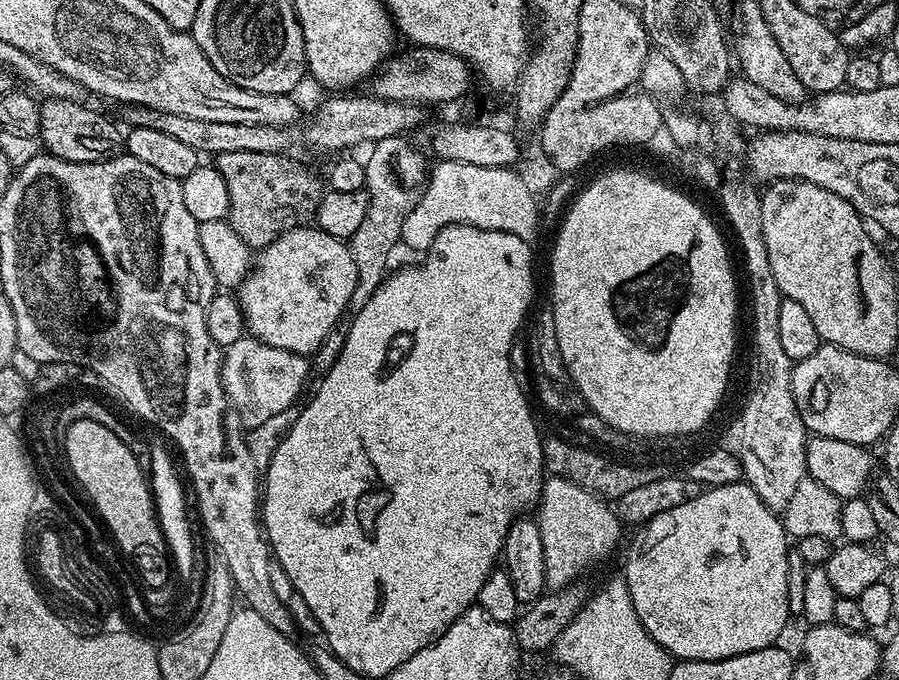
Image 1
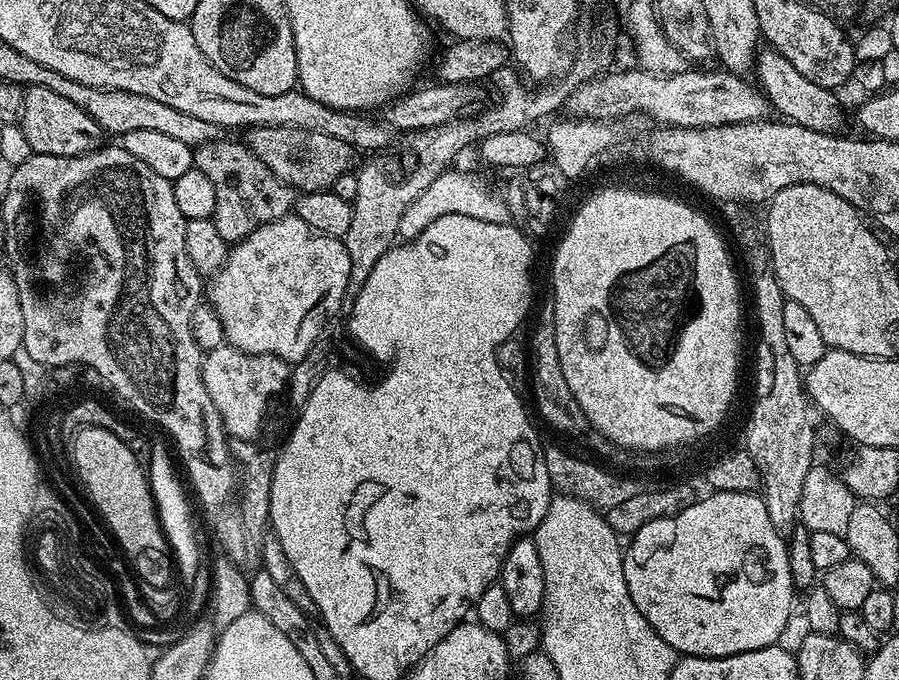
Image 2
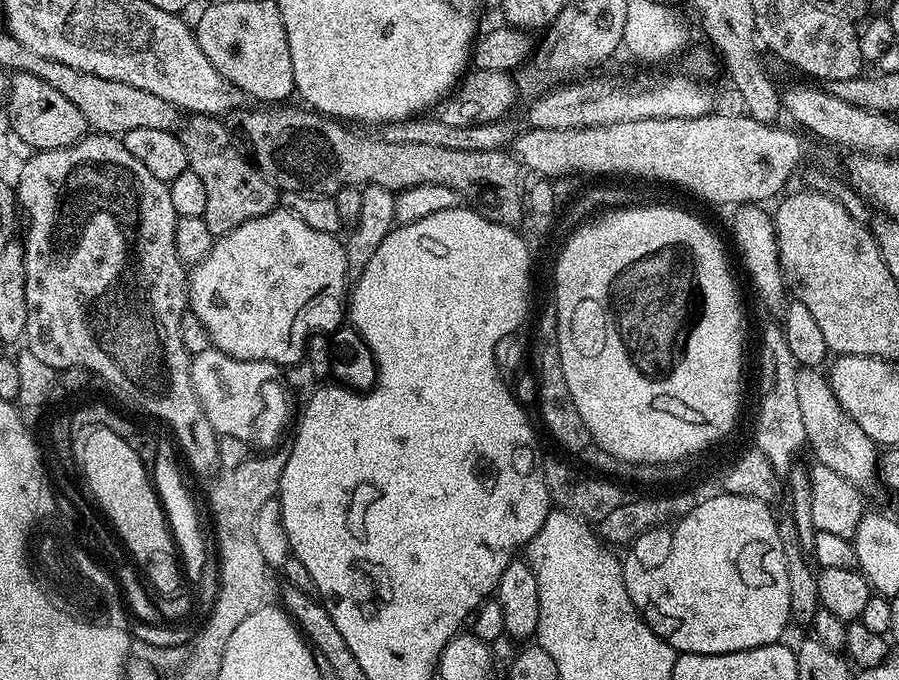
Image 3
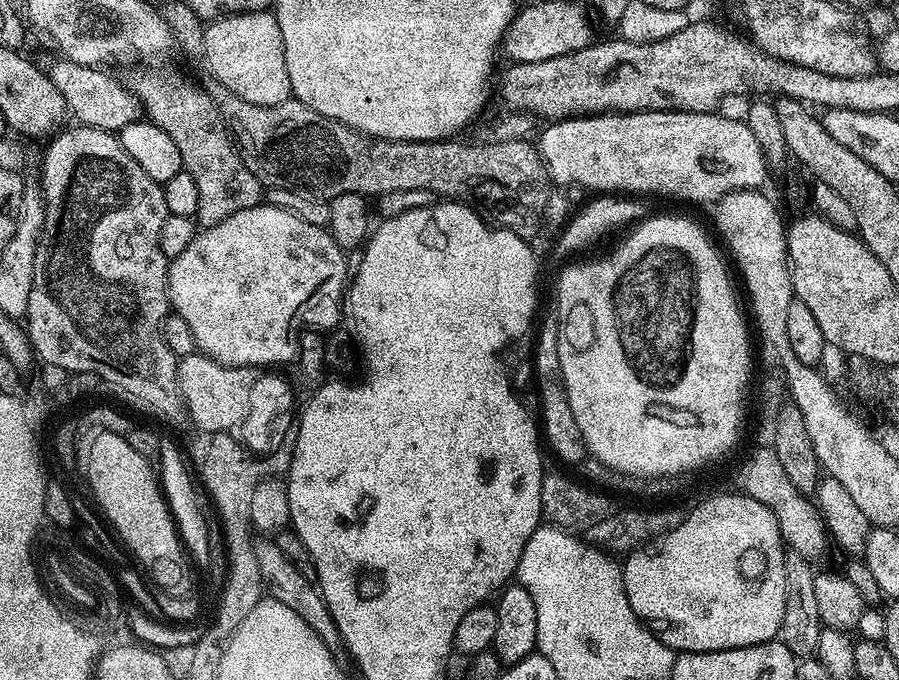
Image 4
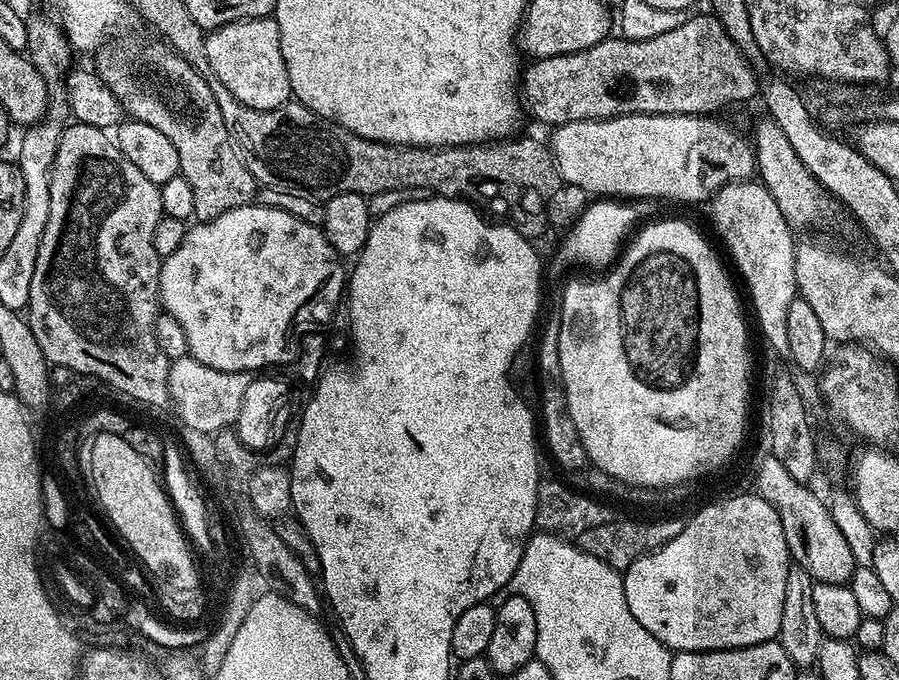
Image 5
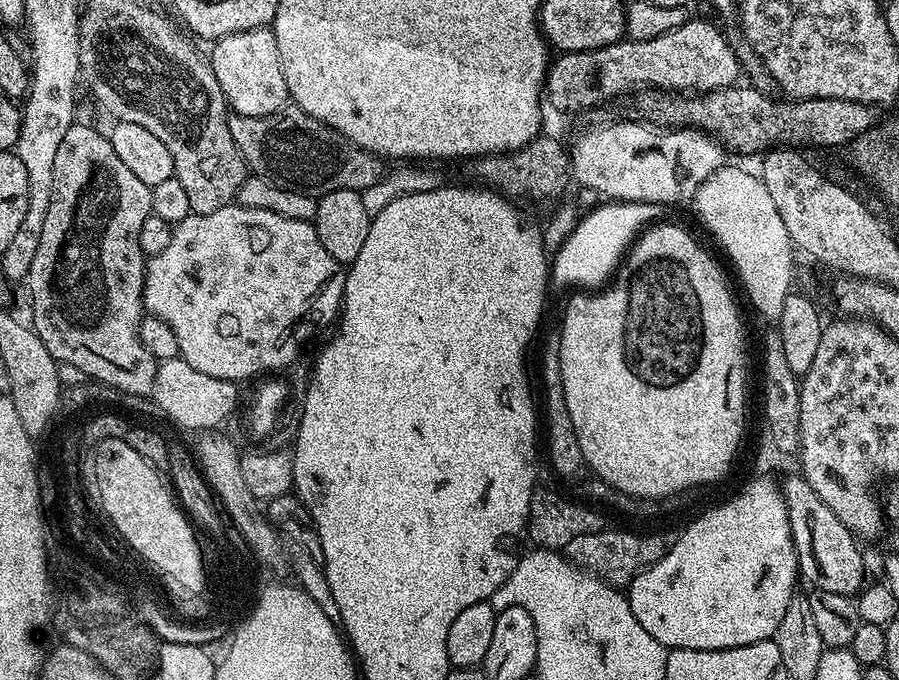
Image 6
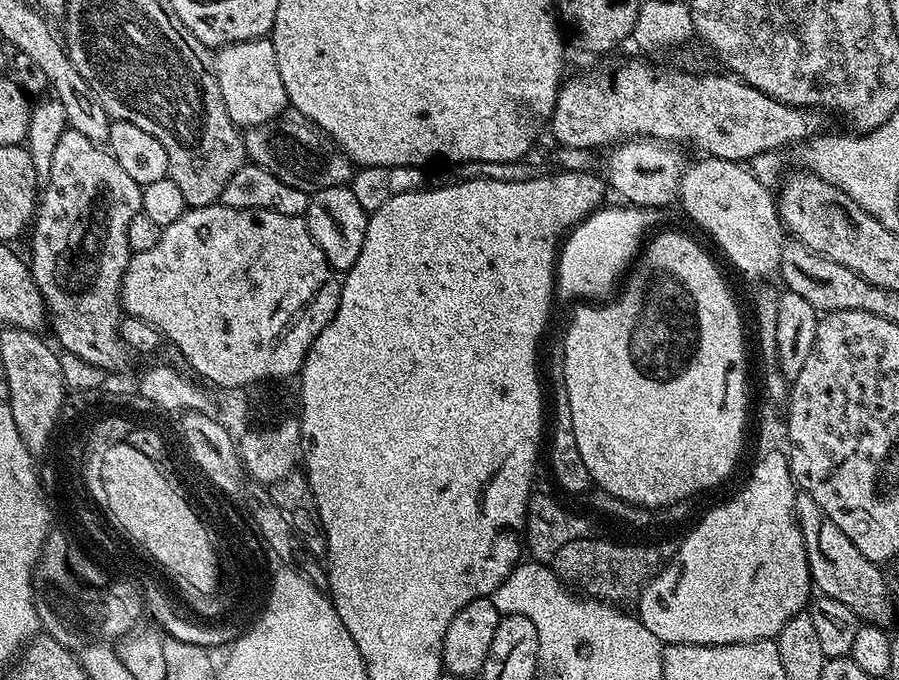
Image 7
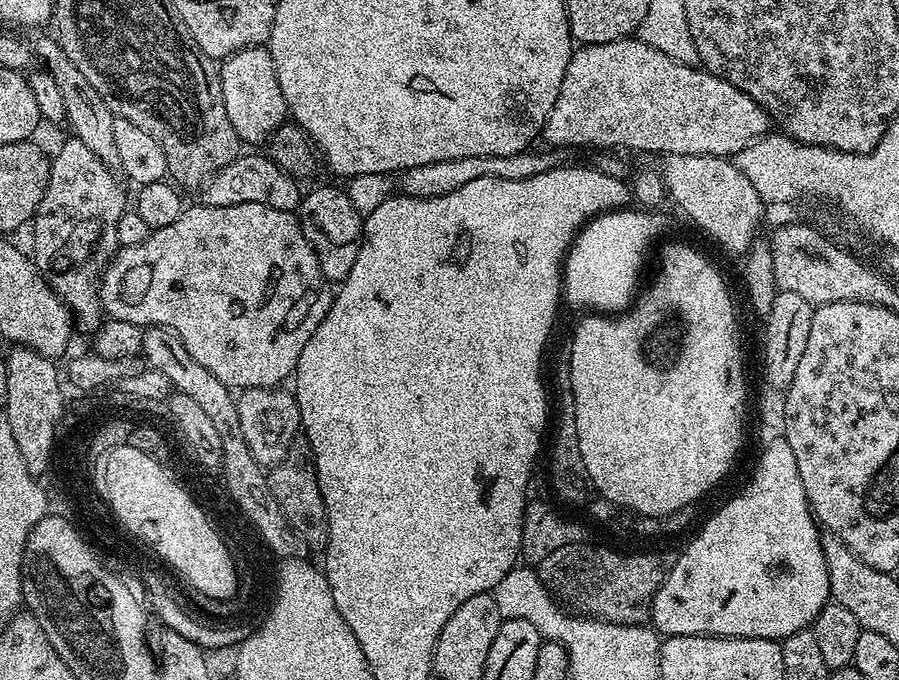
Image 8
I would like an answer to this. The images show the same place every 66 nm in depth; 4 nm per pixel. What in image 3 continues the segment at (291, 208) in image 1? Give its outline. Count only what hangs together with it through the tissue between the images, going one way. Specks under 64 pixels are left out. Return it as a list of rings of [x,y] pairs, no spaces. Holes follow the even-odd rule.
[[[189,115],[183,121],[178,135],[182,146],[186,146],[188,171],[198,174],[198,178],[202,178],[206,186],[206,210],[203,218],[213,238],[224,236],[250,218],[262,218],[277,211],[276,185],[271,184],[261,174],[259,168],[243,151],[240,153],[232,145],[233,137],[223,119],[215,116]]]

